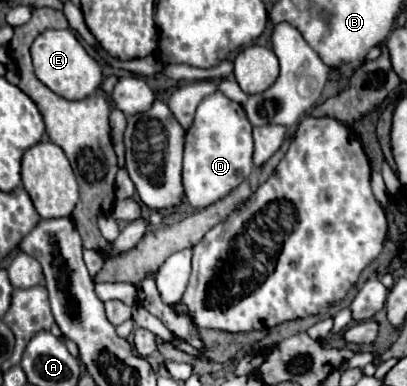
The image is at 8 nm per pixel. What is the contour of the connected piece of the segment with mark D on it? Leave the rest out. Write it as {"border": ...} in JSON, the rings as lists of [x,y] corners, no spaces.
{"border":[[[220,90],[202,98],[196,108],[192,128],[186,132],[184,148],[184,194],[194,208],[206,208],[222,200],[230,190],[244,182],[252,172],[250,154],[254,152],[252,124],[246,118],[244,108],[226,98]]]}

